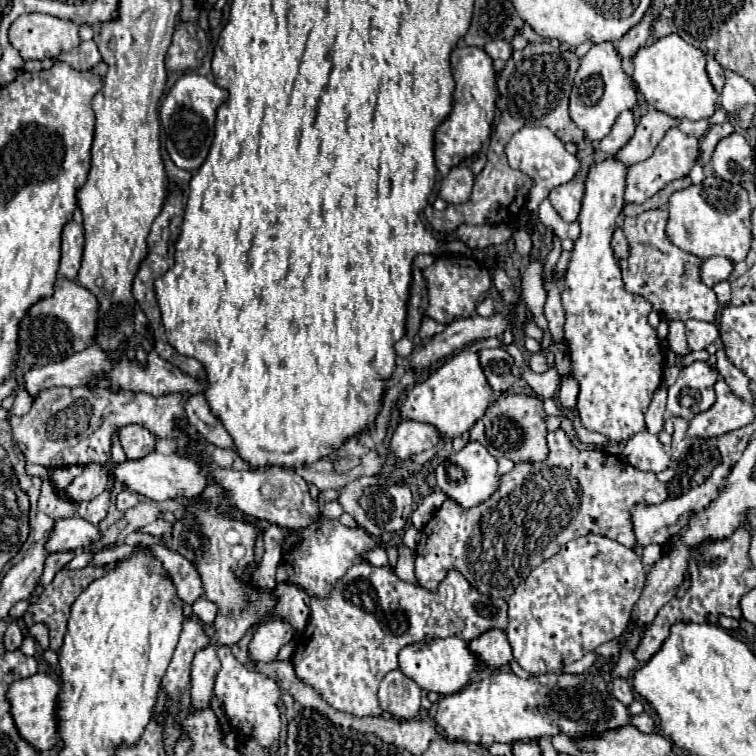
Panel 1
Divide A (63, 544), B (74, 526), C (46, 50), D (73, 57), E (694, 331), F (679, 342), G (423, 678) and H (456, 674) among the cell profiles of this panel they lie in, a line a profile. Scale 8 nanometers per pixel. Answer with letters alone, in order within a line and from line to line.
A B
C
D
E
F
G H

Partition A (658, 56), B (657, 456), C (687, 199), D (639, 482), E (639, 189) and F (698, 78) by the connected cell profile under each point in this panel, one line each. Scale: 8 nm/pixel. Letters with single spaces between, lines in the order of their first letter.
A F
B
C
D
E

